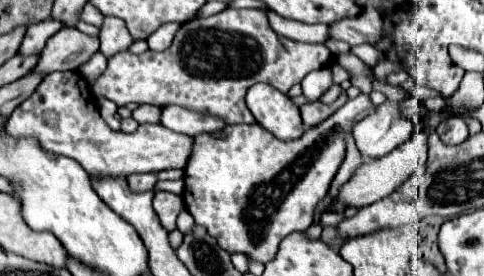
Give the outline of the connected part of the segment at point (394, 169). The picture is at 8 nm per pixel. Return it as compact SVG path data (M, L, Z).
M415 130L413 138L409 138L409 142L397 146L391 154L377 158L377 160L369 160L365 162L353 176L349 182L343 184L341 192L339 192L339 200L343 202L341 210L349 208L349 206L369 206L385 196L389 196L399 184L403 184L409 176L413 174L421 174L425 170L425 160L427 160L427 142L425 142L425 132Z

